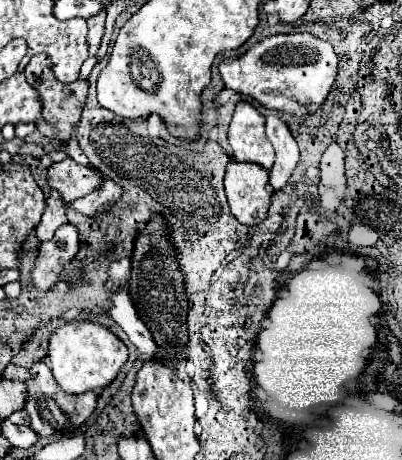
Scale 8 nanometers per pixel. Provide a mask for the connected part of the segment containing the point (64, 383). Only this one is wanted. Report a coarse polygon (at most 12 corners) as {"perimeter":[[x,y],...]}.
{"perimeter":[[68,322],[48,360],[66,394],[100,394],[128,350],[104,326]]}

